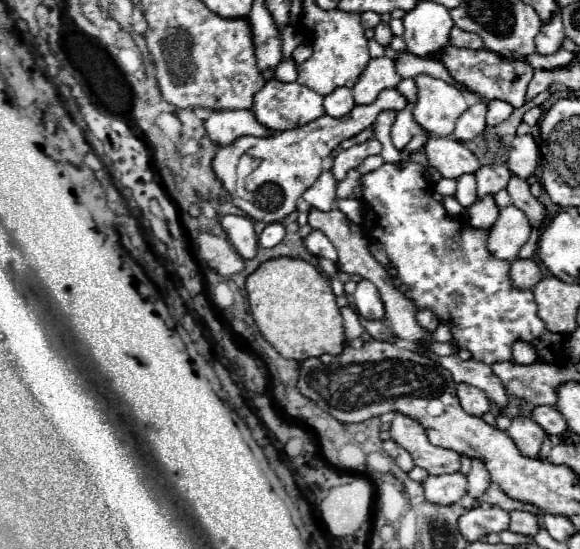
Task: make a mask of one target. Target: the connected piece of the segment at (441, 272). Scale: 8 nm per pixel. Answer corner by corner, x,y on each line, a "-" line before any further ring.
408,160
402,168
394,164
382,164
378,170
362,176
362,202
366,204
366,218
362,228
370,240
384,244
390,262
398,268
402,284
408,286
406,294
418,302
420,310
430,308
440,320
450,320
454,338
460,342
460,346
470,350
474,360
486,364
494,362
494,358
512,360
512,344
516,340
530,342
542,362
554,364
562,360
564,336
550,334
546,330
546,324
536,314
538,308
530,290
518,290
512,286
508,276
510,262
498,260
486,250
488,230
476,230
462,220
448,218
442,202
432,198
432,184
426,182
424,168
420,164
412,160

